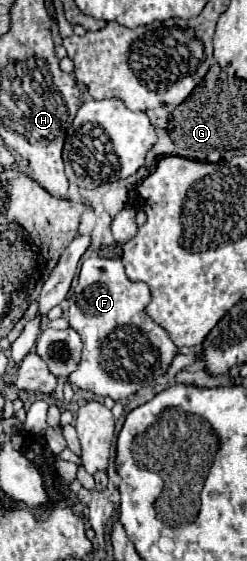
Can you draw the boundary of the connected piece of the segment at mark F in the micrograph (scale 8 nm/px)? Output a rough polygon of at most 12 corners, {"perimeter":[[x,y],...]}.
{"perimeter":[[119,258],[83,260],[71,384],[123,402],[177,346]]}

